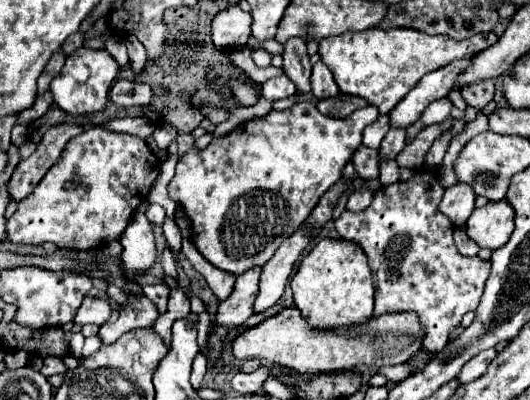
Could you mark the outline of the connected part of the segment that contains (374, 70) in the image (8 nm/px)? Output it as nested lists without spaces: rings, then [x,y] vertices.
[[[370,28],[366,32],[344,32],[342,36],[328,36],[326,40],[318,42],[318,54],[320,54],[320,60],[332,70],[334,80],[344,94],[360,96],[360,98],[368,100],[368,104],[376,106],[380,110],[380,114],[388,114],[416,86],[416,82],[424,74],[428,74],[436,68],[442,68],[442,66],[446,66],[446,64],[450,64],[466,54],[486,50],[496,42],[498,42],[498,38],[494,32],[482,32],[482,34],[470,36],[466,40],[454,40],[450,36],[442,36],[442,34],[430,36],[426,32],[410,30],[410,28],[394,28],[394,30],[392,28],[390,30]]]

